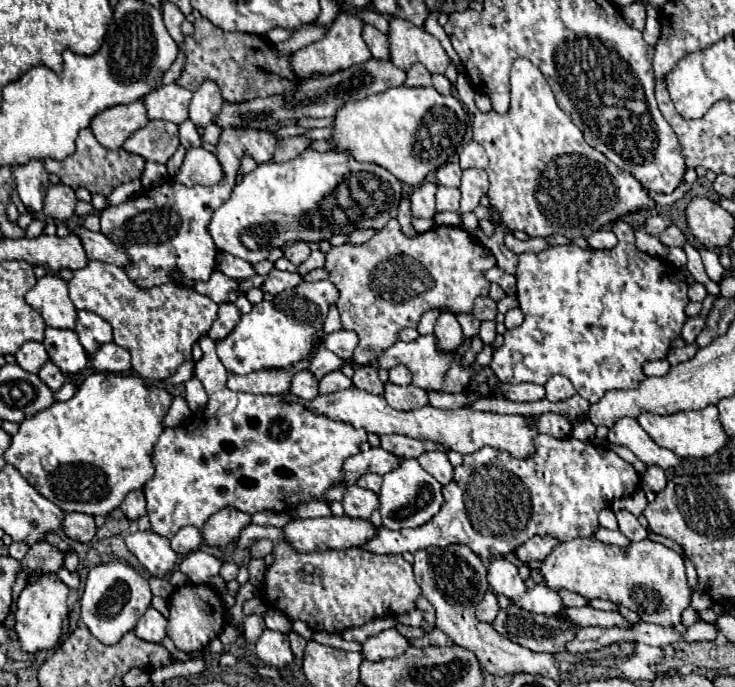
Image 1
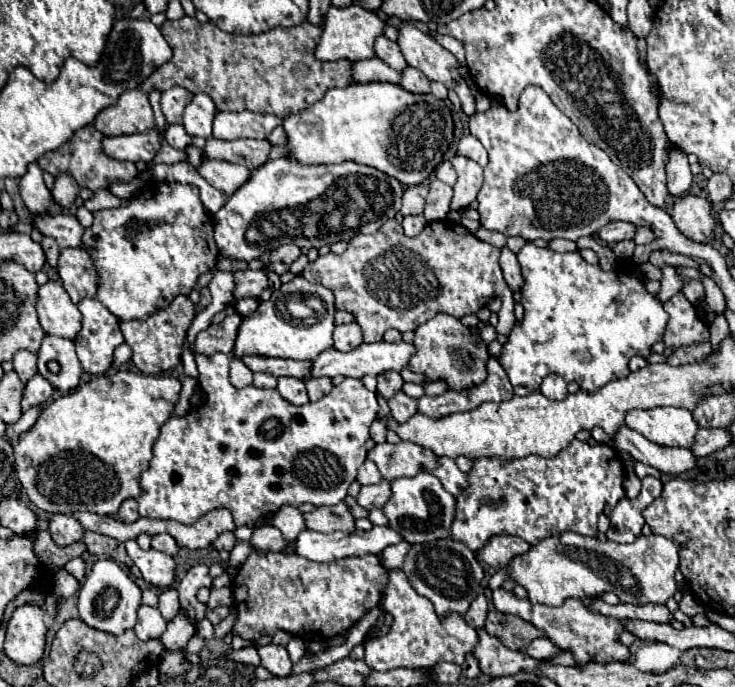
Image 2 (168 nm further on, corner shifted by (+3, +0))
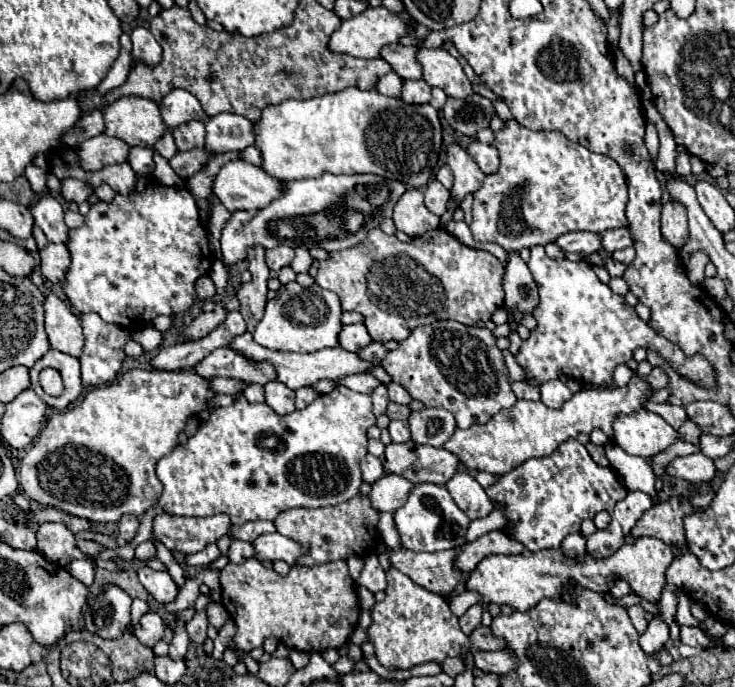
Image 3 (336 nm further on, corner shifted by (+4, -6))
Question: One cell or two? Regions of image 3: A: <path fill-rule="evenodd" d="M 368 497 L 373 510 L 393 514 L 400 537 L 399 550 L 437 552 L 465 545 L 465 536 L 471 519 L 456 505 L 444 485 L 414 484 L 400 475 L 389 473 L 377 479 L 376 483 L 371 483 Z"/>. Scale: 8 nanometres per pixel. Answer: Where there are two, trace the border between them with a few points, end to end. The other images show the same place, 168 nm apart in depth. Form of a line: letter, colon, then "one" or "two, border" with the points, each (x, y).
A: two, border (415, 484), (408, 492), (405, 502), (392, 513)

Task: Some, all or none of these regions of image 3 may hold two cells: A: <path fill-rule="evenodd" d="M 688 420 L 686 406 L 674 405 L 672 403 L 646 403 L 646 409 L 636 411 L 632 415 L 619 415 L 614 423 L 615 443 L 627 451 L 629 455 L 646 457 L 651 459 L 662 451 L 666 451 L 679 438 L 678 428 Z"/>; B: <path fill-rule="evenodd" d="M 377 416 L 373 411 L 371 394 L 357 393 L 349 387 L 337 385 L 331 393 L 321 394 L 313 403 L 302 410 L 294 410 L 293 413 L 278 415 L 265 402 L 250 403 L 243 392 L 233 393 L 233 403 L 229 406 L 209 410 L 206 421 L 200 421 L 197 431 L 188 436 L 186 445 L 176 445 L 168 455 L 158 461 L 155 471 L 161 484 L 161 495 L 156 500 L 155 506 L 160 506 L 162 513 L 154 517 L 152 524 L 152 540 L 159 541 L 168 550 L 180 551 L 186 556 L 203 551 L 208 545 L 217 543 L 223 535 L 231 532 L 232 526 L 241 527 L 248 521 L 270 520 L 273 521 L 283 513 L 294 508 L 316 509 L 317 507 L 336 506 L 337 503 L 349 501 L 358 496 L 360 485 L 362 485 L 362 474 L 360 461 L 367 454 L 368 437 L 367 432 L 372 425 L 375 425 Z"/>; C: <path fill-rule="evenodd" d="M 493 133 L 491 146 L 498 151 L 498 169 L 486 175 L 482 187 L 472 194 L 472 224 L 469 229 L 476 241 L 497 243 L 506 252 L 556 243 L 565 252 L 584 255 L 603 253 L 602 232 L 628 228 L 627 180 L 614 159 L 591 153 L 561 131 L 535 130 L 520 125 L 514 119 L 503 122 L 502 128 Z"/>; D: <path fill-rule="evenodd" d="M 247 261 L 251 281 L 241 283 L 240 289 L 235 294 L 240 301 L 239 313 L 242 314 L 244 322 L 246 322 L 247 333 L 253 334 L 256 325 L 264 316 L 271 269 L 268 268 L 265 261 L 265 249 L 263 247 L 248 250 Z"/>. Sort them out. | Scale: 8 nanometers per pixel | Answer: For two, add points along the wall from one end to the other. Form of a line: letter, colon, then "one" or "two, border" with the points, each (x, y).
A: two, border (645, 409), (659, 414), (677, 430)
B: two, border (162, 512), (200, 517), (223, 512), (232, 525)
C: two, border (600, 234), (589, 230), (575, 230), (562, 234), (555, 242)
D: one

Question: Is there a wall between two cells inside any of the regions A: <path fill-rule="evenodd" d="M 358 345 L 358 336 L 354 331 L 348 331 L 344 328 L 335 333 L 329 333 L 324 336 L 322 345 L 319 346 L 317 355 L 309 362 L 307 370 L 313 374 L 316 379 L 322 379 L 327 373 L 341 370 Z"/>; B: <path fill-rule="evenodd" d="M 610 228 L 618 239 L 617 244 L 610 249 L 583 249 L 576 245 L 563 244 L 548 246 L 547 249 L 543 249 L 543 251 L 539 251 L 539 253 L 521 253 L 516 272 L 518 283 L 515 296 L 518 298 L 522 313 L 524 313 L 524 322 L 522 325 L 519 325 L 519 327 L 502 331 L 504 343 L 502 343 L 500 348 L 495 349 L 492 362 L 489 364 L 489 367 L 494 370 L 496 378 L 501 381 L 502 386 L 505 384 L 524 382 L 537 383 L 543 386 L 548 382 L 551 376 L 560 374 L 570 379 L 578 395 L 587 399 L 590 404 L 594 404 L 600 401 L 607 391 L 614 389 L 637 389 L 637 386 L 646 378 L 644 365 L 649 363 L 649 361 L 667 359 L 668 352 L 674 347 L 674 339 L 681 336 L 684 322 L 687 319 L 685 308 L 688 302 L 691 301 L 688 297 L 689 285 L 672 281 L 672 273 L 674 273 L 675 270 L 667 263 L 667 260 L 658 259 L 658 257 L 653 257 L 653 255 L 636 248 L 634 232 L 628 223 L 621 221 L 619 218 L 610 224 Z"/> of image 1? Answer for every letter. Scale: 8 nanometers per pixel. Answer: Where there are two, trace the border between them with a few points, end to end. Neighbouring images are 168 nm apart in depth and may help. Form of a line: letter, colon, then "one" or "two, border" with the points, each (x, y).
A: two, border (322, 346), (331, 350), (346, 362)
B: one

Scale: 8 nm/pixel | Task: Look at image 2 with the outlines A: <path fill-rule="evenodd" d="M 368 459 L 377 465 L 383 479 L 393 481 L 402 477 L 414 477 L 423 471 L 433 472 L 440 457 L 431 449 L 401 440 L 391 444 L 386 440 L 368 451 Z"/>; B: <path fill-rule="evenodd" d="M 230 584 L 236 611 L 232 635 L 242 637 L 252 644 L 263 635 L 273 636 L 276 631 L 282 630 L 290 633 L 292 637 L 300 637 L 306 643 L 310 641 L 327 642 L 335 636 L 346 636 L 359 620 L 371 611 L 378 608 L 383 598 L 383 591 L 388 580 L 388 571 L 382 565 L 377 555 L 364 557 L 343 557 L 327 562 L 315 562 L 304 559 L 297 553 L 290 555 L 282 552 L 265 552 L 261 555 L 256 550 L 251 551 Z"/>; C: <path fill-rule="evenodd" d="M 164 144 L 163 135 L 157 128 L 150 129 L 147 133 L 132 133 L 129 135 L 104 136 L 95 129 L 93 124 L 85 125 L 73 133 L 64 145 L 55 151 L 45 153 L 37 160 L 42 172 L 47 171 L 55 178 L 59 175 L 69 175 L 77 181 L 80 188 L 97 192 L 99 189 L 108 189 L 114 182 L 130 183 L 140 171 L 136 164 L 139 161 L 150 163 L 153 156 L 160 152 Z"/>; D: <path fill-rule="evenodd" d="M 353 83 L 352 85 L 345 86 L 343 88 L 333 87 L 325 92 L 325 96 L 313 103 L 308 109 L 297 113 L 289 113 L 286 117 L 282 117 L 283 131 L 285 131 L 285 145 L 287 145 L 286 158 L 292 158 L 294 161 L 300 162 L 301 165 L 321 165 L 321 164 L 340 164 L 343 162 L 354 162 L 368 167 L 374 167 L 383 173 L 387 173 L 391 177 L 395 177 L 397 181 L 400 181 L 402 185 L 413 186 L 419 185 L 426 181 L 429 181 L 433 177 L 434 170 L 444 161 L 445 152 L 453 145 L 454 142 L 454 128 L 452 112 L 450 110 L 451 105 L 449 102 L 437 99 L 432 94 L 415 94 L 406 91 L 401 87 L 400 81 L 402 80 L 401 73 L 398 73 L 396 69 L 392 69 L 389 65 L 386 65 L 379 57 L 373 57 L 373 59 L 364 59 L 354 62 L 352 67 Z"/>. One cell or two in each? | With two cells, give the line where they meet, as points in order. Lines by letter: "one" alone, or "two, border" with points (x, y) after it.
A: one
B: one
C: two, border (104, 136), (100, 140), (100, 148), (108, 156), (136, 163)
D: two, border (354, 82), (385, 81), (399, 84)

